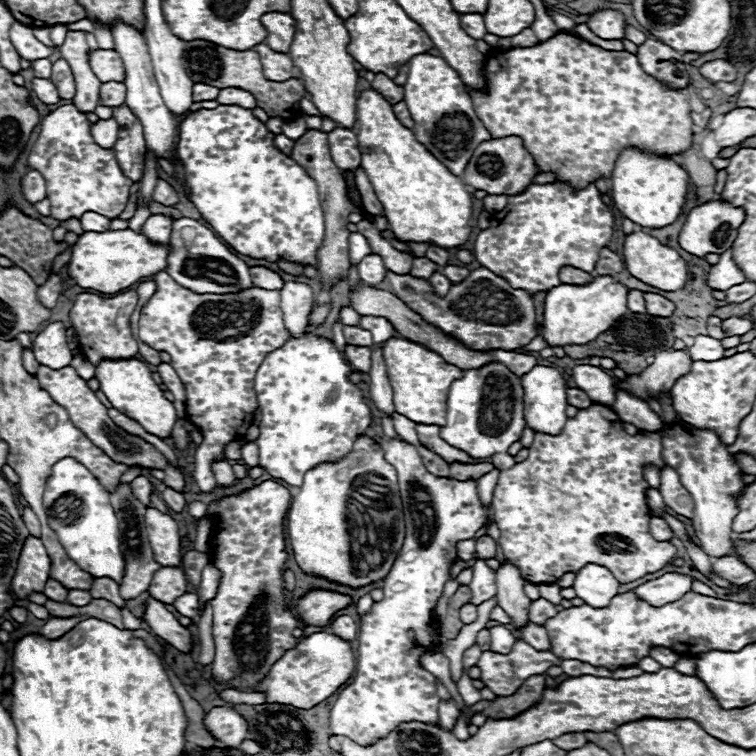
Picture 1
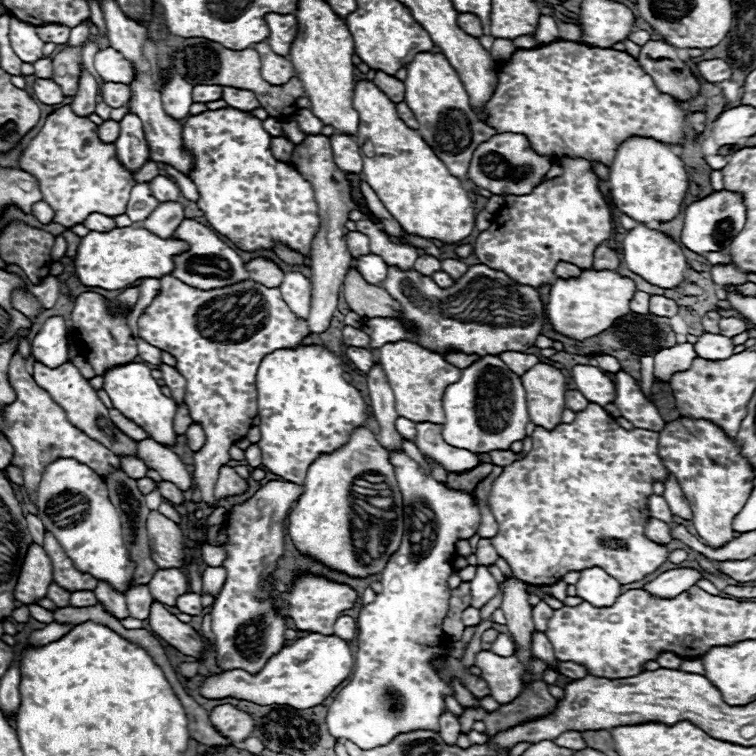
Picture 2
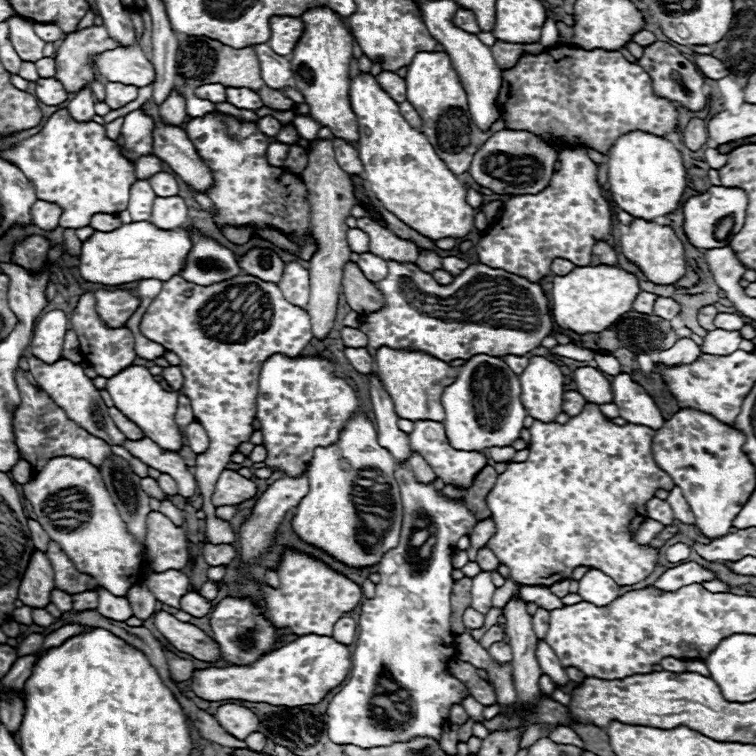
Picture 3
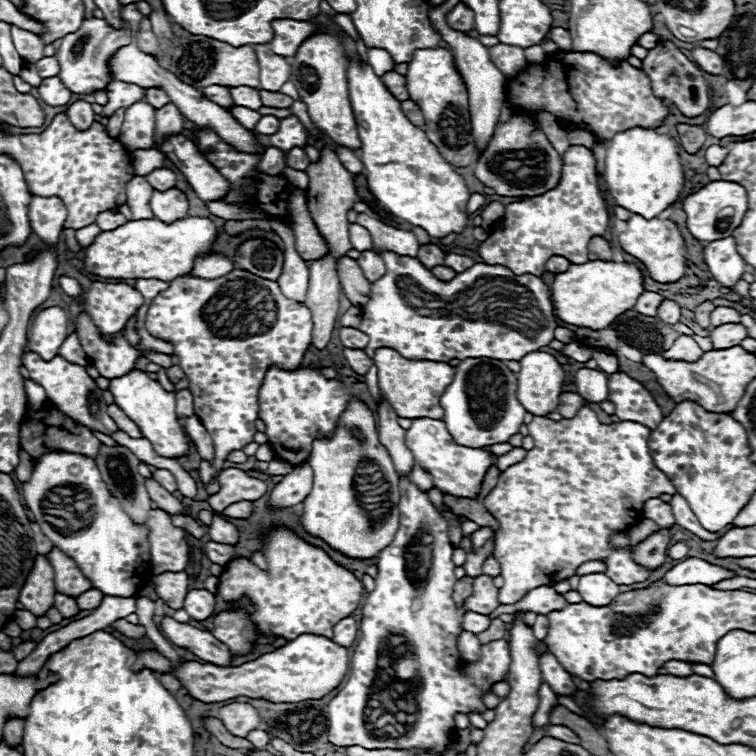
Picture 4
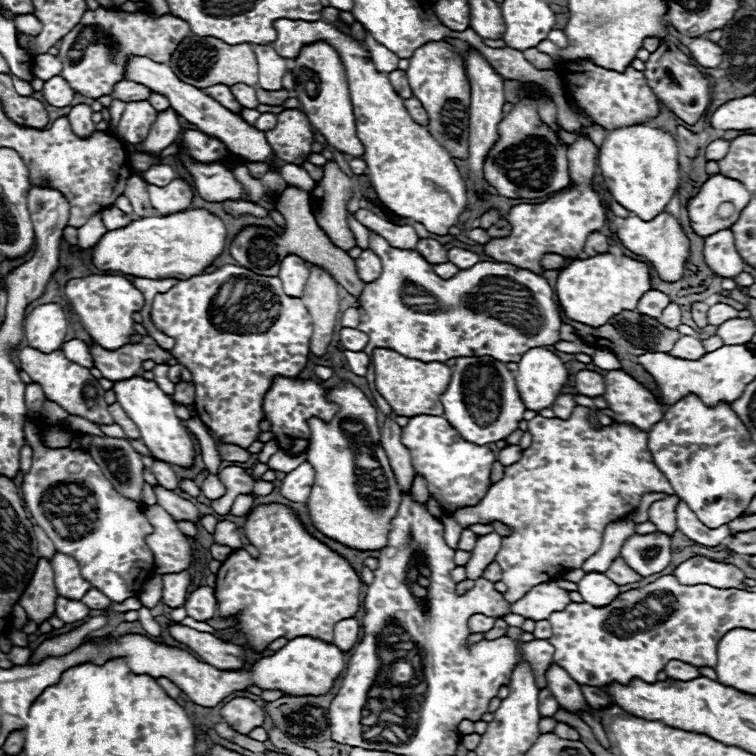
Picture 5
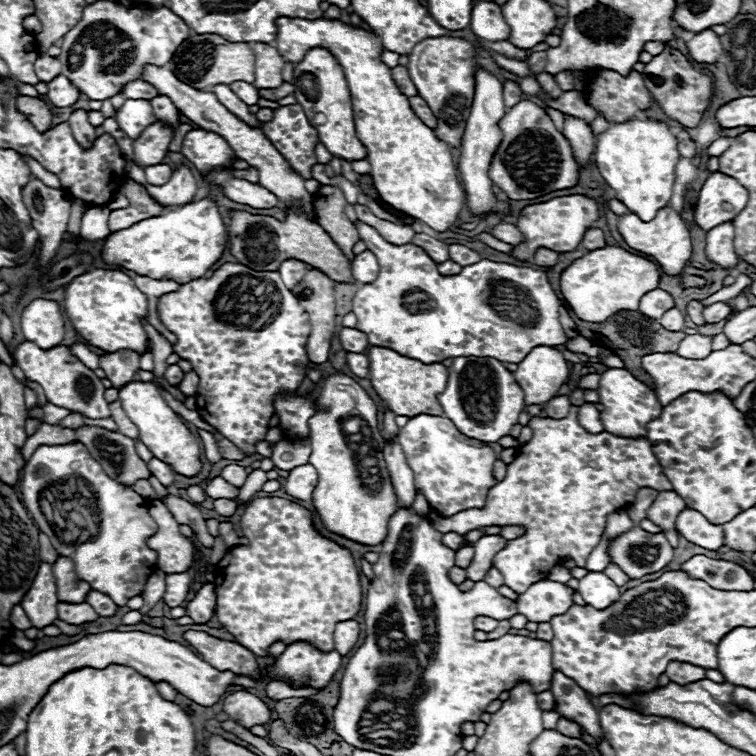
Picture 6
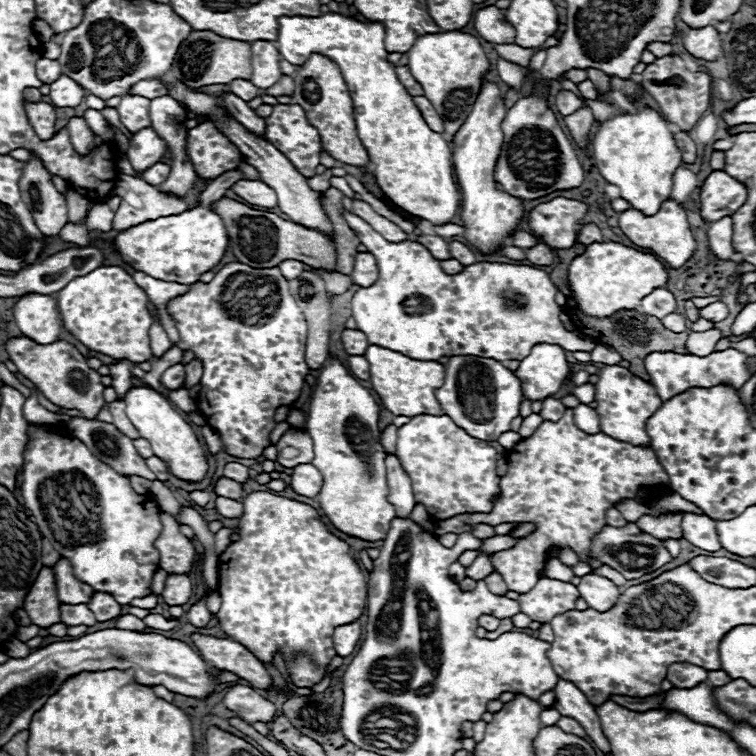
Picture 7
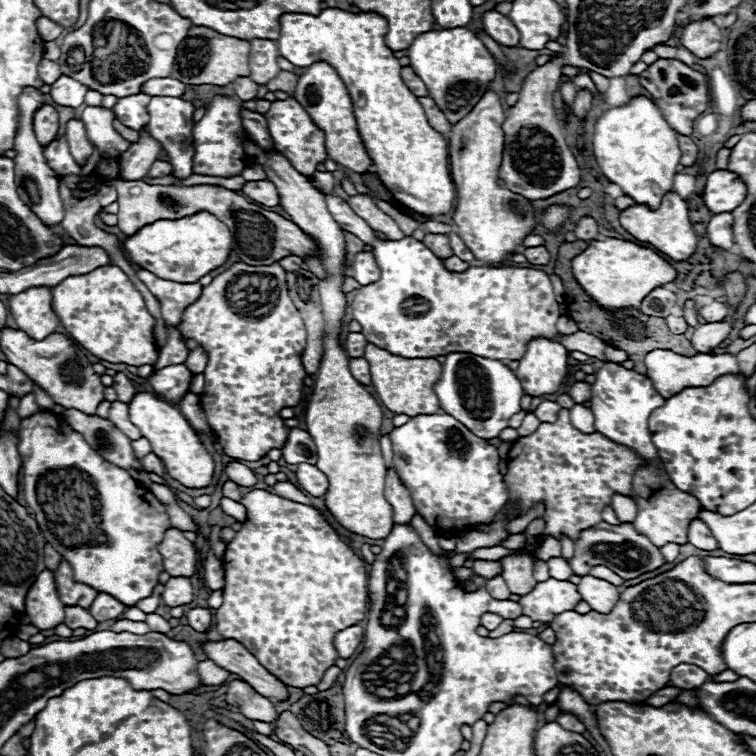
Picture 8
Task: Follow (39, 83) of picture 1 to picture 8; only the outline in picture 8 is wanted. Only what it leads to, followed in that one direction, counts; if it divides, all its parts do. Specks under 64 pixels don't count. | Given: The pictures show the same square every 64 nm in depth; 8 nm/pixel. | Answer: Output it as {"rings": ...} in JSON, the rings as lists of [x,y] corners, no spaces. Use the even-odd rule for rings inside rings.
{"rings":[[[60,76],[50,90],[50,96],[56,104],[60,106],[70,106],[70,108],[78,108],[80,104],[84,104],[84,96],[86,96],[88,88],[80,82],[76,82],[70,76]]]}

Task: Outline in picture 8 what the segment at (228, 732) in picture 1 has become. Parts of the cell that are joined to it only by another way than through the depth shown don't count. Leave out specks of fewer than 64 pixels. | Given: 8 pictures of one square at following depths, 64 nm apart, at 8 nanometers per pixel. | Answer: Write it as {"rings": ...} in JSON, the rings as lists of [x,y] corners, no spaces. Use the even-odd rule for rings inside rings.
{"rings":[[[232,680],[228,684],[226,692],[226,702],[232,706],[238,706],[240,712],[250,718],[250,720],[260,720],[260,722],[274,722],[278,718],[278,712],[274,704],[258,694],[248,682],[244,680]]]}

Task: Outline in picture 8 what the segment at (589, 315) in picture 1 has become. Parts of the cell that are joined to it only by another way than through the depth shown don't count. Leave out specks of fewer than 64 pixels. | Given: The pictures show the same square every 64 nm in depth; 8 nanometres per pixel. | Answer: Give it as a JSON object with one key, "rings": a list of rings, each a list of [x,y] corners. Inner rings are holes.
{"rings":[[[602,238],[592,240],[588,248],[572,258],[572,274],[578,284],[604,308],[638,308],[642,300],[658,286],[674,282],[674,266],[656,250],[644,248],[630,240]]]}

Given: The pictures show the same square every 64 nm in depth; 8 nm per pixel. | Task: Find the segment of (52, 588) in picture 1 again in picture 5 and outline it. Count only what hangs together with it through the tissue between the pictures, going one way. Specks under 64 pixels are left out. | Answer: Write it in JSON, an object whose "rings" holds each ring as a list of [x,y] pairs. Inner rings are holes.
{"rings":[[[58,596],[58,598],[56,598],[56,614],[58,614],[58,618],[60,618],[62,622],[72,624],[72,622],[86,620],[86,618],[92,614],[92,610],[90,610],[86,604],[82,604],[82,602],[66,600],[66,598]]]}

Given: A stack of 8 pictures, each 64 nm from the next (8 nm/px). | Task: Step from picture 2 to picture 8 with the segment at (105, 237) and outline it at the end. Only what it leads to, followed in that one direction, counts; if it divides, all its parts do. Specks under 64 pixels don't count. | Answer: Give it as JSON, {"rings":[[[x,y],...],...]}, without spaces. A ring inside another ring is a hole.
{"rings":[[[198,212],[182,220],[158,220],[144,226],[124,242],[128,260],[156,276],[178,282],[198,282],[202,276],[222,266],[232,252],[232,234],[216,216]]]}

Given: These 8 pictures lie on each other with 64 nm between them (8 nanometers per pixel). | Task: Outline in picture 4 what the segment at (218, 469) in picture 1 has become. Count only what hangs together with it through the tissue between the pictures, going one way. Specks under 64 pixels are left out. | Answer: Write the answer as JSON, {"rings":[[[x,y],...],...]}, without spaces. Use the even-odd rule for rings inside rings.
{"rings":[[[226,468],[218,474],[220,482],[220,492],[210,496],[208,502],[216,512],[222,512],[226,506],[238,502],[238,500],[258,500],[268,492],[268,486],[258,480],[248,476],[244,470],[238,468]]]}

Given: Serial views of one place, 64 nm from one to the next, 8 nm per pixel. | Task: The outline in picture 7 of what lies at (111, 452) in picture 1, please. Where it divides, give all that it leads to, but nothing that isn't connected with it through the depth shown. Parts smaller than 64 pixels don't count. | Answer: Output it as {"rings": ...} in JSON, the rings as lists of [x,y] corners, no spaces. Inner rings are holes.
{"rings":[[[18,336],[8,338],[4,346],[8,358],[18,366],[18,372],[28,378],[52,404],[68,410],[80,410],[86,418],[96,418],[104,406],[104,386],[100,382],[100,374],[88,366],[86,358],[74,344],[66,340],[56,340],[54,344],[38,344],[26,336]]]}

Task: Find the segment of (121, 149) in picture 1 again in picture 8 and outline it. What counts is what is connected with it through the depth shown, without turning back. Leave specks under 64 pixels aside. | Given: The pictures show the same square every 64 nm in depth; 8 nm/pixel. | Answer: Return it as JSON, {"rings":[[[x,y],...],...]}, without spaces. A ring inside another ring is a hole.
{"rings":[[[132,94],[132,96],[124,96],[118,98],[118,102],[114,104],[112,112],[118,116],[118,120],[132,128],[132,130],[142,130],[148,124],[148,106],[150,96],[148,94]]]}

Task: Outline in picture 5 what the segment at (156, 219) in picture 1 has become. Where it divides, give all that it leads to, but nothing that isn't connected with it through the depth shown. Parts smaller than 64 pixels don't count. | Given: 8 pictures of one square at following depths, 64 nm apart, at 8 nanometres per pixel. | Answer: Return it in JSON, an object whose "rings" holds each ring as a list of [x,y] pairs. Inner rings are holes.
{"rings":[[[174,178],[174,180],[172,180],[168,186],[164,186],[164,188],[147,184],[147,191],[152,208],[154,208],[160,216],[174,214],[174,212],[180,212],[180,210],[190,208],[192,198],[194,198],[192,186],[190,186],[184,178]]]}

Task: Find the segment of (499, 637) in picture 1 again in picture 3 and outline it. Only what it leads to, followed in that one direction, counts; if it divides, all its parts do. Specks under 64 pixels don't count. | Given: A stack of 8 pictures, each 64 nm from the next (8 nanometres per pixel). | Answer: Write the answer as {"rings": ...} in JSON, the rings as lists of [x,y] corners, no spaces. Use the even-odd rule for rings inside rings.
{"rings":[[[494,642],[490,648],[486,648],[486,652],[490,652],[490,656],[498,662],[498,664],[506,664],[512,660],[512,650],[508,642]]]}

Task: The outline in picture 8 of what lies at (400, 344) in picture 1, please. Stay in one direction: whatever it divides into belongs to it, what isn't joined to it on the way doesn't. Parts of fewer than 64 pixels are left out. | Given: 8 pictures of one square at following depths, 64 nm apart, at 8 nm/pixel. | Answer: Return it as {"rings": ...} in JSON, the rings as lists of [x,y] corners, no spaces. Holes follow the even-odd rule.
{"rings":[[[368,344],[364,350],[364,358],[370,364],[372,374],[372,386],[382,400],[382,404],[392,410],[394,414],[406,414],[406,416],[418,416],[418,414],[434,414],[440,412],[438,398],[434,394],[434,382],[442,374],[442,364],[436,358],[402,358],[394,356],[374,344]]]}

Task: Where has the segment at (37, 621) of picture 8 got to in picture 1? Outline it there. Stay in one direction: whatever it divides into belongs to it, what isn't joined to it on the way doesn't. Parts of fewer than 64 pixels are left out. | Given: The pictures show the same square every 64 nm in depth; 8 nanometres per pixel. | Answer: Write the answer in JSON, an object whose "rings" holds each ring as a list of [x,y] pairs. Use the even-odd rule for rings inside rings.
{"rings":[[[28,536],[20,552],[12,590],[20,600],[26,600],[32,592],[44,592],[46,580],[50,578],[50,556],[40,538]]]}

